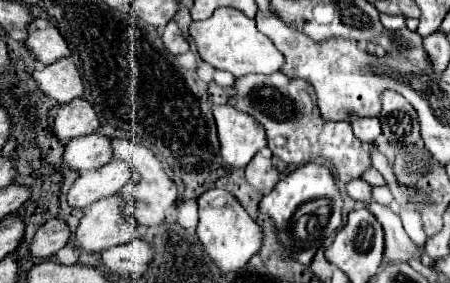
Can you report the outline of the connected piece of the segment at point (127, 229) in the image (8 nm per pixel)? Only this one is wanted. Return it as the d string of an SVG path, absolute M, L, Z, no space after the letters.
M117 196L101 198L91 204L75 232L75 248L81 252L103 252L129 242L137 232L137 222L121 212Z

